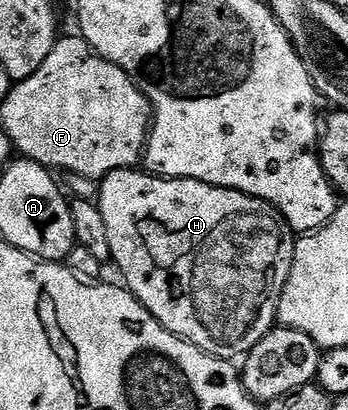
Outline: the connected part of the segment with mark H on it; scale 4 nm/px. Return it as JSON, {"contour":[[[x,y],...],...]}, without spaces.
{"contour":[[[141,168],[121,169],[112,171],[108,176],[101,178],[98,186],[98,200],[96,202],[100,215],[104,215],[104,223],[108,230],[108,247],[113,264],[118,264],[122,272],[121,280],[125,288],[134,294],[141,305],[150,312],[161,325],[176,334],[177,337],[202,349],[211,357],[223,359],[241,358],[250,352],[264,335],[275,328],[278,315],[280,295],[284,291],[284,283],[288,283],[288,275],[292,271],[294,258],[294,242],[296,235],[290,230],[290,224],[280,216],[277,209],[273,209],[266,201],[241,193],[235,189],[221,189],[208,183],[200,183],[196,179],[180,179],[179,177],[155,177],[153,173],[143,171]]]}

